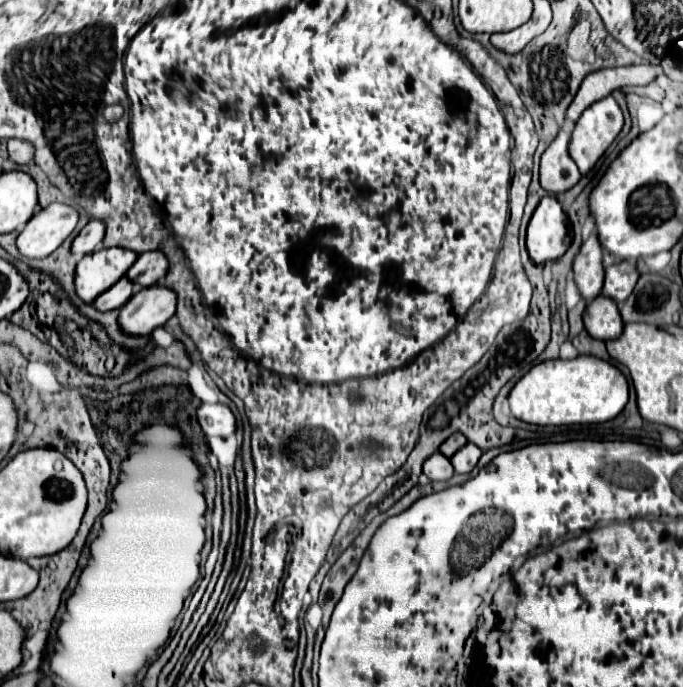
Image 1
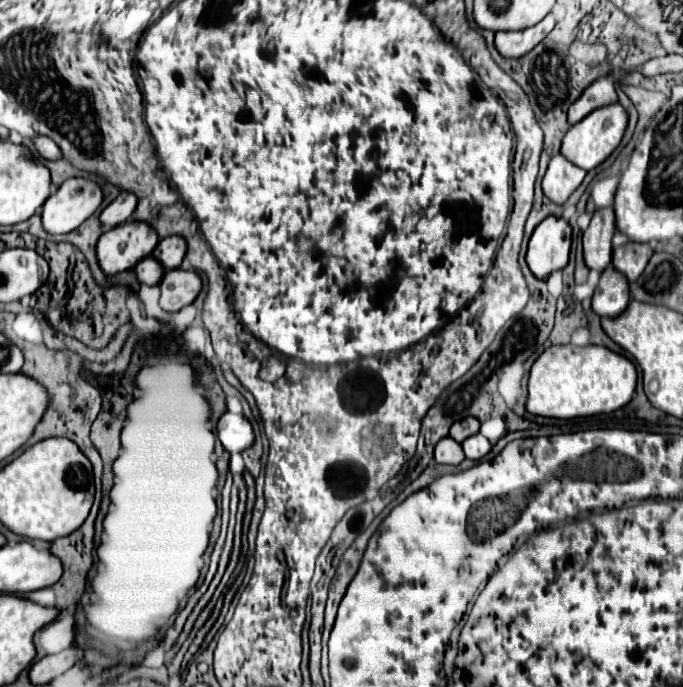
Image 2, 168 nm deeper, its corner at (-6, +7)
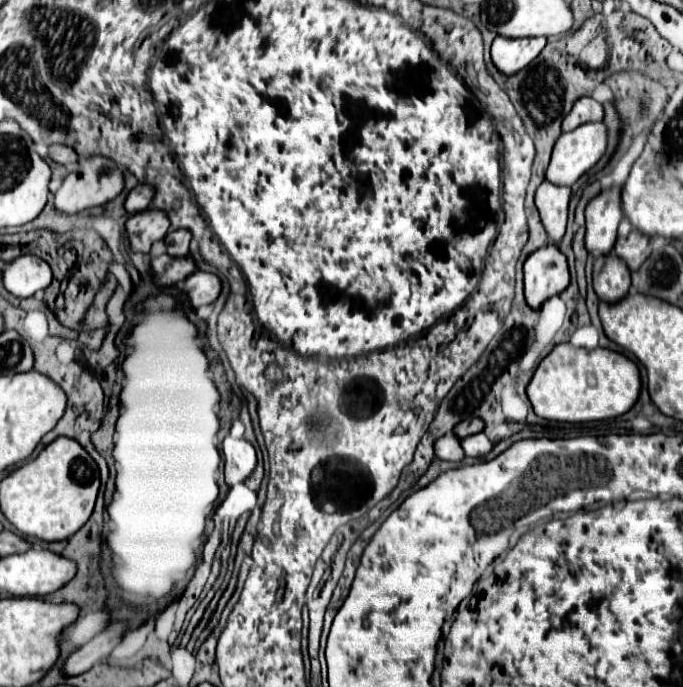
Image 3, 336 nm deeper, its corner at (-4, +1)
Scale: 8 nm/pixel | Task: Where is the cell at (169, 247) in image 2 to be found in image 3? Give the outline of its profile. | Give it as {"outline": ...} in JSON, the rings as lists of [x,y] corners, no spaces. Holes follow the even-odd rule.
{"outline":[[[179,229],[179,231],[171,231],[165,235],[165,243],[167,243],[167,253],[173,257],[185,257],[189,253],[189,243],[191,243],[191,231],[187,229]]]}

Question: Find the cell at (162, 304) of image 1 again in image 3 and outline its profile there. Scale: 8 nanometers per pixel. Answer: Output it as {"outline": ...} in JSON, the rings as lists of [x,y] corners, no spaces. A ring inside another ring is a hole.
{"outline":[[[195,271],[185,279],[183,293],[189,297],[193,307],[201,307],[207,303],[213,303],[221,293],[221,279],[215,273],[207,271]]]}

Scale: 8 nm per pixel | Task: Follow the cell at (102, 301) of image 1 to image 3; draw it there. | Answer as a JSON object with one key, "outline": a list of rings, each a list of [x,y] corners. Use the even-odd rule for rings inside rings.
{"outline":[[[161,255],[151,259],[153,271],[155,271],[155,281],[159,285],[173,285],[189,277],[193,271],[197,271],[195,261],[191,255],[187,257],[171,257],[171,255]]]}

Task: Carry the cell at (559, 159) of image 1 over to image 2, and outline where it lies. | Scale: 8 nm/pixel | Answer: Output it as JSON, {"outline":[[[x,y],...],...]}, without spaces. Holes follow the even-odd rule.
{"outline":[[[557,153],[551,157],[543,177],[543,193],[555,203],[563,203],[581,185],[583,177],[585,171],[581,167],[573,165],[569,159]]]}

